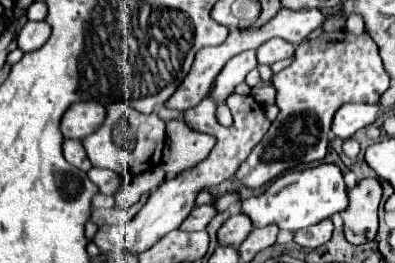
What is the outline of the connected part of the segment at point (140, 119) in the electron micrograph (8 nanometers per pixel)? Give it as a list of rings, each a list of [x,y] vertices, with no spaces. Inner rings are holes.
[[[112,103],[108,107],[108,117],[100,129],[96,129],[92,135],[88,135],[82,143],[88,153],[88,159],[92,161],[94,167],[100,169],[110,169],[122,177],[136,177],[148,169],[154,169],[160,165],[162,159],[162,149],[164,149],[164,129],[166,123],[158,119],[156,113],[144,115],[138,113],[136,109],[130,109],[126,103]],[[116,139],[126,139],[128,147],[120,147]]]

